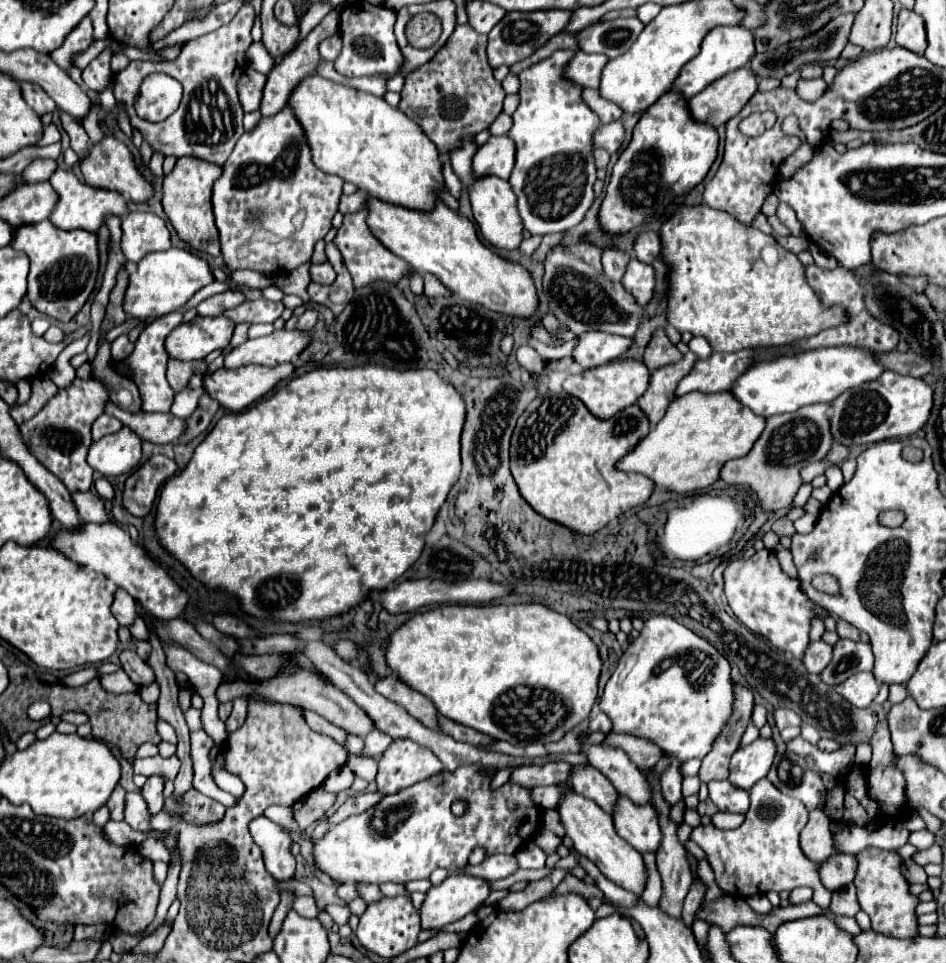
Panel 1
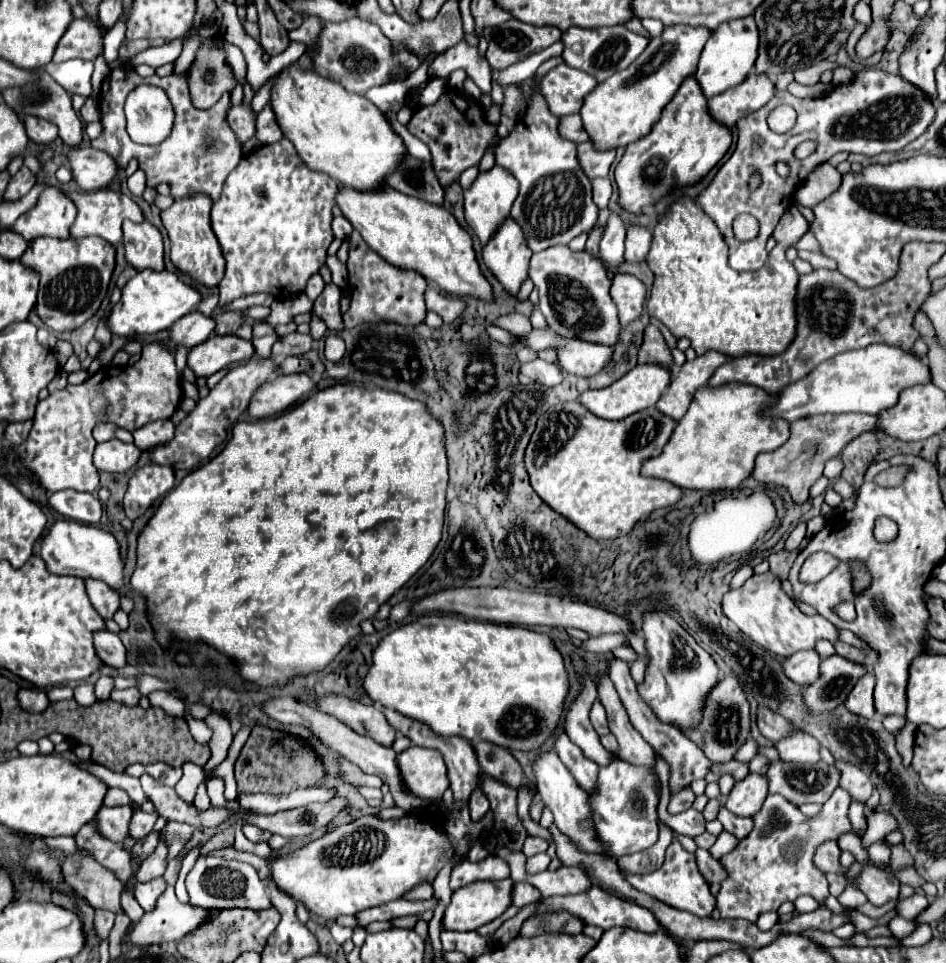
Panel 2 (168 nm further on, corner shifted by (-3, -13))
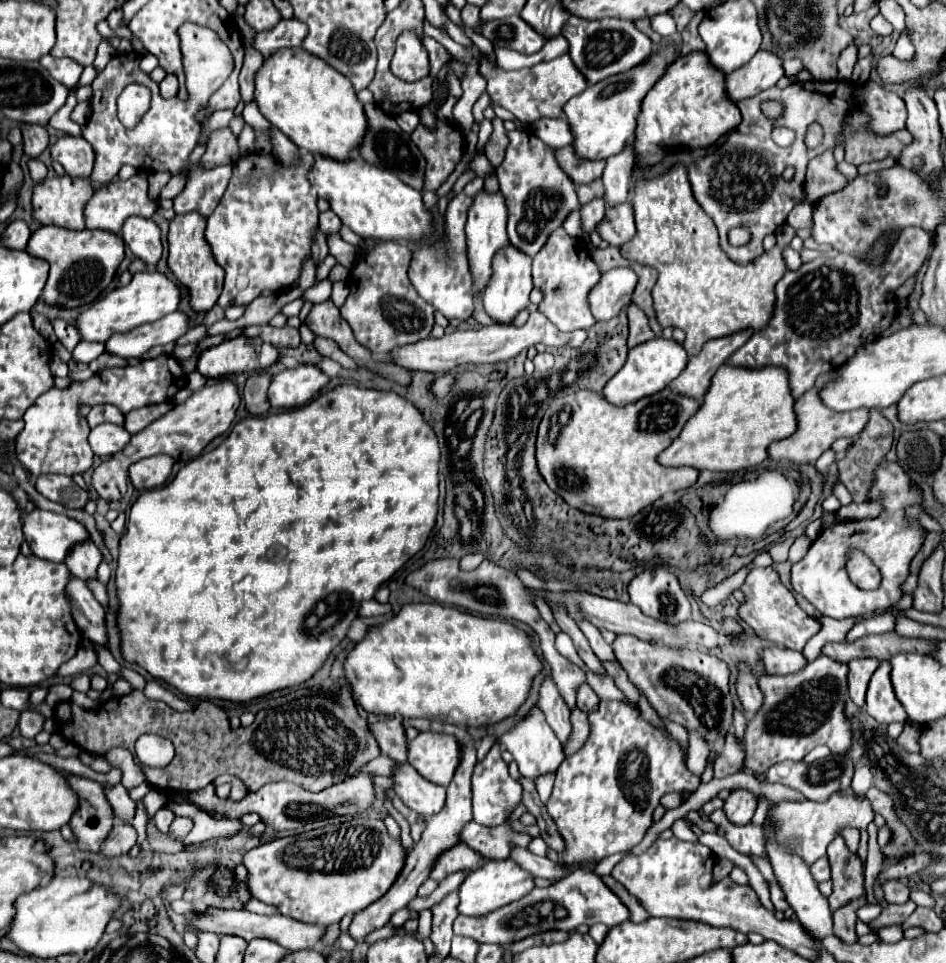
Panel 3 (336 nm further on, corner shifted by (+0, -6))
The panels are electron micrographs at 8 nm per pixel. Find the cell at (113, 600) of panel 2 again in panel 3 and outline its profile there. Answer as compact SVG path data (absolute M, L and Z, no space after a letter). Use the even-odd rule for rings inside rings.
M89 539L89 541L81 541L79 549L73 549L73 553L69 553L69 557L65 557L63 563L69 567L71 575L77 575L83 581L87 581L97 575L99 561L101 561L101 553L95 547L93 539Z

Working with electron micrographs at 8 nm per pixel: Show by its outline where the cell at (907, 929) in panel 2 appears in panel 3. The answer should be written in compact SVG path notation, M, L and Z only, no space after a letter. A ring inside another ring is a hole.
M867 903L865 907L857 909L857 919L863 921L863 923L867 923L867 921L873 921L875 917L879 917L879 913L881 913L881 905L871 905L871 903Z

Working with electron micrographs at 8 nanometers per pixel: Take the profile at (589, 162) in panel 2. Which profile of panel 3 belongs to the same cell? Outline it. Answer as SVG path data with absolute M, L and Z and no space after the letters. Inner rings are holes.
M563 147L563 149L555 149L555 157L557 163L561 165L561 169L565 169L565 173L569 173L569 179L579 183L591 183L593 179L601 177L605 161L581 161L573 155L573 147Z

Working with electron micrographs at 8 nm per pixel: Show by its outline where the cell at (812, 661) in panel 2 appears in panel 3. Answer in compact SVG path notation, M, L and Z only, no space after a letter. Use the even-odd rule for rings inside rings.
M769 647L763 649L763 665L769 675L791 675L807 665L803 653L791 651L785 647Z

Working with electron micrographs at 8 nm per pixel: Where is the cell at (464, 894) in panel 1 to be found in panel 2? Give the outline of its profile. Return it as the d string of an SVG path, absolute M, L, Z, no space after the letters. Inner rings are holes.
M512 880L500 882L476 882L458 888L452 894L452 902L444 912L442 928L454 932L476 930L482 924L492 922L510 906Z

